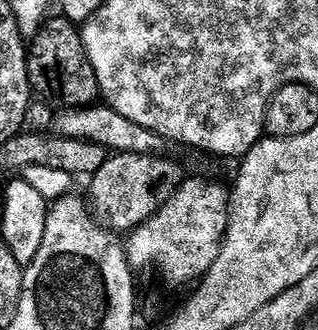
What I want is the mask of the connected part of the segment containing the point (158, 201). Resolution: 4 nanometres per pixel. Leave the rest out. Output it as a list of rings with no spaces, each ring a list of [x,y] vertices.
[[[132,152],[113,153],[90,178],[88,202],[93,215],[109,231],[126,234],[151,220],[185,179],[185,167],[172,161],[171,157]]]

